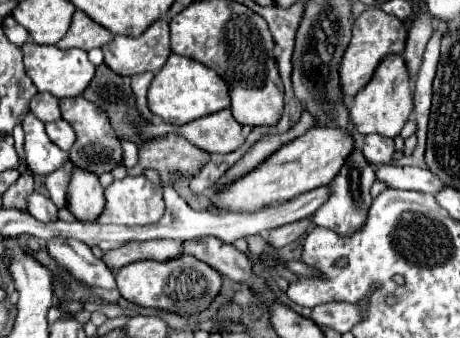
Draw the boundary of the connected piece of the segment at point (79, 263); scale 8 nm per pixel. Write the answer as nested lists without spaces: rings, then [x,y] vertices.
[[[51,238],[47,242],[49,256],[57,262],[59,268],[69,272],[73,278],[93,288],[115,290],[113,272],[93,256],[91,248],[75,238]]]

